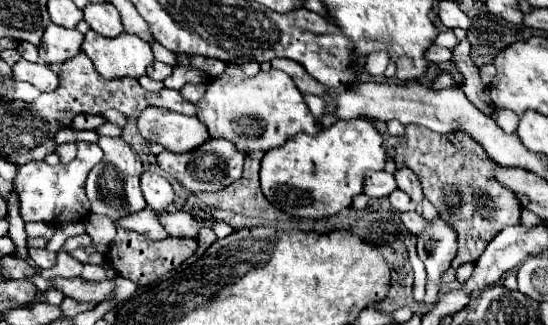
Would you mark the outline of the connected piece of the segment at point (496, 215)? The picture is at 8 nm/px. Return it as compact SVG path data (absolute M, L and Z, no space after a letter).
M409 124L405 126L405 134L401 146L395 146L395 164L397 168L411 168L415 176L421 180L425 198L437 208L443 210L443 186L455 184L461 192L461 206L457 212L449 212L445 216L459 234L459 250L453 260L453 268L459 268L465 262L477 262L489 240L497 236L507 226L515 226L519 222L521 204L509 188L501 186L495 176L495 162L487 156L487 152L473 142L463 132L451 132L451 134L437 134L423 126Z

